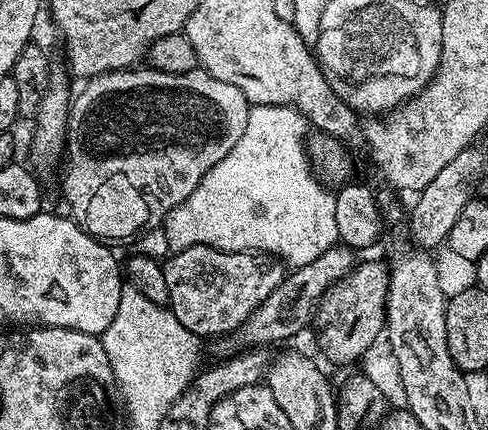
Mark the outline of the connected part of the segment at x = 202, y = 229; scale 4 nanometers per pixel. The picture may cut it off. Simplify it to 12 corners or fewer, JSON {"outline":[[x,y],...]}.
{"outline":[[250,105],[239,144],[165,217],[170,251],[311,264],[335,194],[294,106]]}

